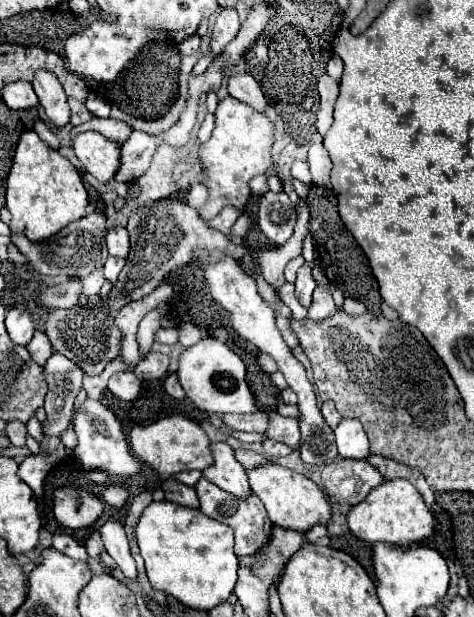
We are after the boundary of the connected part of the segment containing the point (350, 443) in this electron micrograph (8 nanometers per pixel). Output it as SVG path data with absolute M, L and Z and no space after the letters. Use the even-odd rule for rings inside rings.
M342 420L334 430L338 454L346 460L366 460L368 458L368 438L358 420Z

